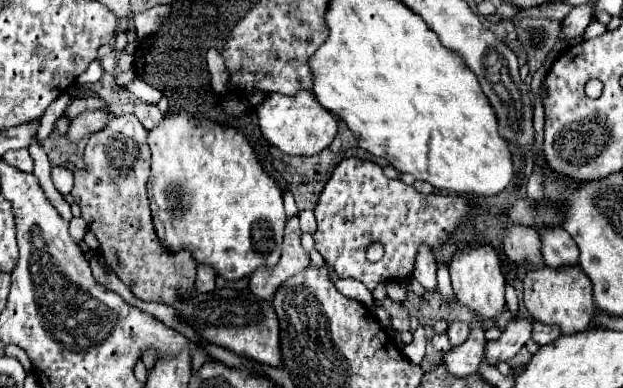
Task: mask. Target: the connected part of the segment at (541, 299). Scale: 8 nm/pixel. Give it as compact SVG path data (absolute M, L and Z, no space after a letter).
M544 265L526 273L524 303L526 303L530 317L548 325L556 323L562 327L562 333L584 331L590 325L592 315L596 313L596 305L592 299L592 281L584 275L584 271L578 265L560 267L560 269L552 269Z

